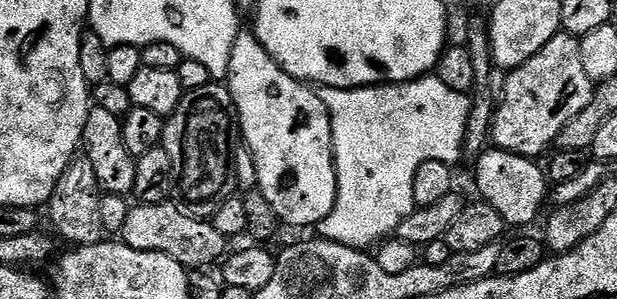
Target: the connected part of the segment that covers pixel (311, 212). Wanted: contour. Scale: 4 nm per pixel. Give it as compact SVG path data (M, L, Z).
M240 31L239 37L235 39L233 46L233 54L231 55L231 70L227 74L225 81L231 90L231 97L237 106L237 114L239 115L239 130L241 133L242 143L247 144L249 151L255 155L255 176L259 179L257 190L265 198L265 202L269 202L269 206L273 206L275 213L279 215L280 221L284 225L292 224L295 228L307 228L310 226L318 226L326 216L333 210L335 199L337 198L337 178L335 177L335 154L331 146L331 120L326 116L323 110L323 103L317 99L316 93L309 90L306 83L292 79L284 73L280 64L273 59L265 50L265 46L261 46L261 42L250 31Z

